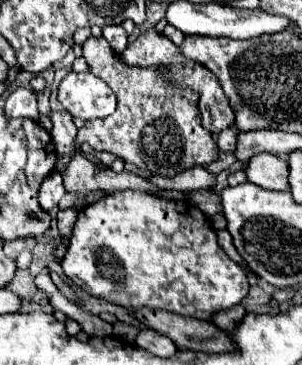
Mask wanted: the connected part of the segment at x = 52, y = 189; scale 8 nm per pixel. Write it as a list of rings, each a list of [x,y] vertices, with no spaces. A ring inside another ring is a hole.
[[[53,171],[53,175],[49,175],[49,179],[45,179],[41,193],[39,193],[39,203],[45,211],[57,207],[57,201],[65,195],[65,187],[61,183],[61,173]]]

